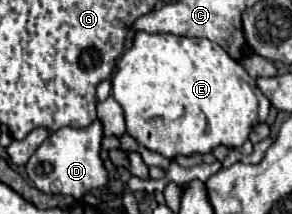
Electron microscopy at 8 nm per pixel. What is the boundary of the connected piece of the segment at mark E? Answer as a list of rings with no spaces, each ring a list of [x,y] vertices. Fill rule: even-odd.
[[[138,32],[134,36],[134,46],[122,54],[118,72],[112,78],[112,96],[124,108],[126,132],[142,146],[158,150],[166,158],[172,158],[174,154],[190,156],[194,152],[208,154],[220,144],[242,146],[248,140],[250,130],[266,122],[272,108],[256,80],[246,74],[246,68],[218,44],[208,38],[182,38],[174,34],[148,32]]]

